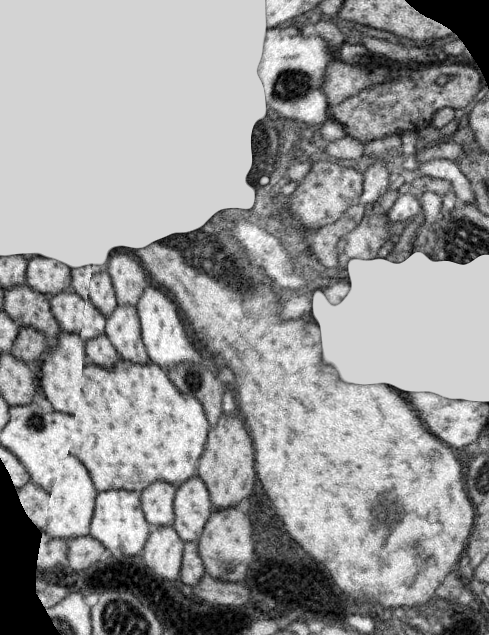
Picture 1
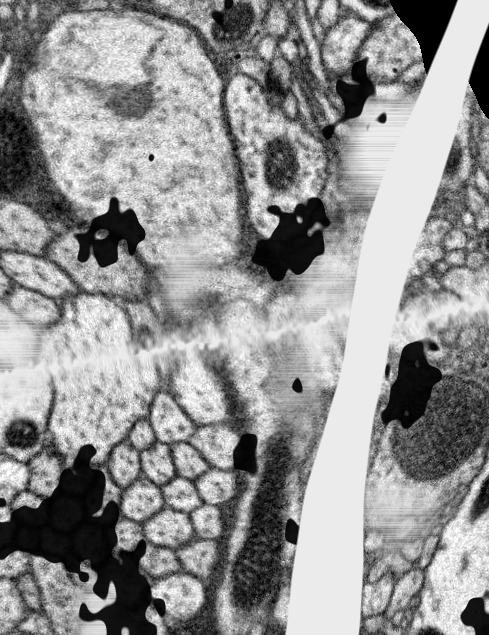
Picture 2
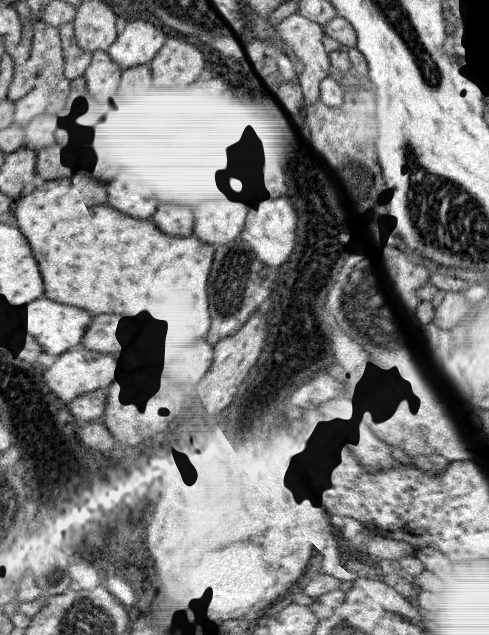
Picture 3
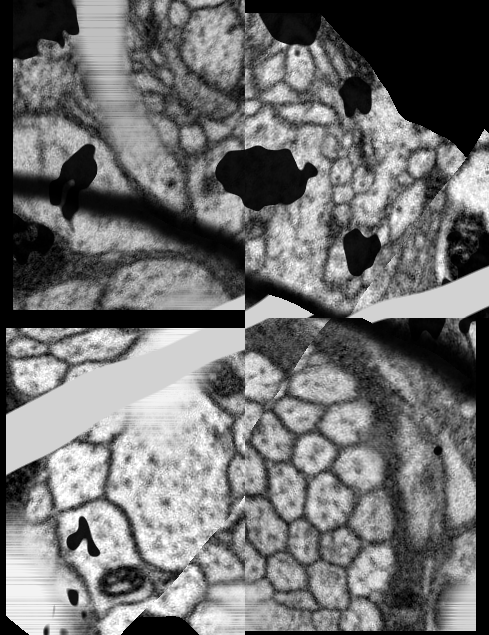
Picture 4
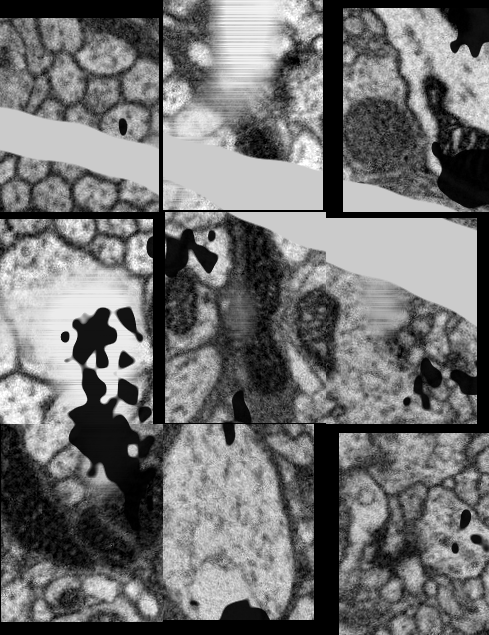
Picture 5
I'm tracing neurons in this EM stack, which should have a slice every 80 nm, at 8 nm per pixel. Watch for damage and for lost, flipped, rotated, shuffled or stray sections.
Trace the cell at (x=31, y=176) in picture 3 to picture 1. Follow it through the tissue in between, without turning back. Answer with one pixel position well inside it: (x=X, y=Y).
(x=17, y=383)

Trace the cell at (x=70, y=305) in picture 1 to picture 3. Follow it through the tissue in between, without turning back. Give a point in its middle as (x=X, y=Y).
(x=131, y=193)

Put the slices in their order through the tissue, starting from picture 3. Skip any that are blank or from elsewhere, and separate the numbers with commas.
3, 5, 4, 2, 1

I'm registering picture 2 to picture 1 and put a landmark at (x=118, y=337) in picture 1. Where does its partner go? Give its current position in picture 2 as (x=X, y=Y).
(x=156, y=422)

